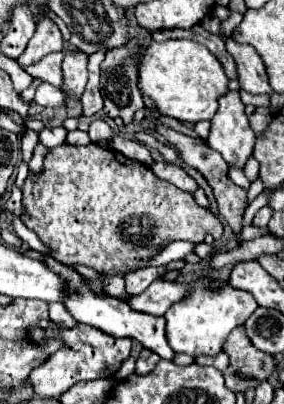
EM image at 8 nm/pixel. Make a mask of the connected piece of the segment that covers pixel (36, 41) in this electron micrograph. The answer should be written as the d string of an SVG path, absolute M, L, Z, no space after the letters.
M44 17L36 23L36 33L30 39L26 51L18 57L18 63L24 67L28 63L34 63L36 59L42 59L48 53L54 53L54 51L62 51L62 33L54 21Z

